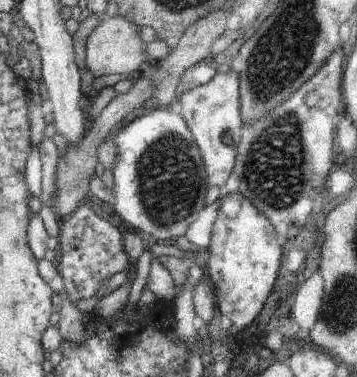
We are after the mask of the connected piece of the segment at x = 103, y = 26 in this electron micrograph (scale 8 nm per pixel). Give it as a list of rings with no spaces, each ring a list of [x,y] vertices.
[[[120,16],[100,20],[85,44],[85,65],[94,78],[104,74],[138,75],[140,65],[148,56],[146,50],[142,50],[144,42],[140,40],[137,27],[132,21]]]

